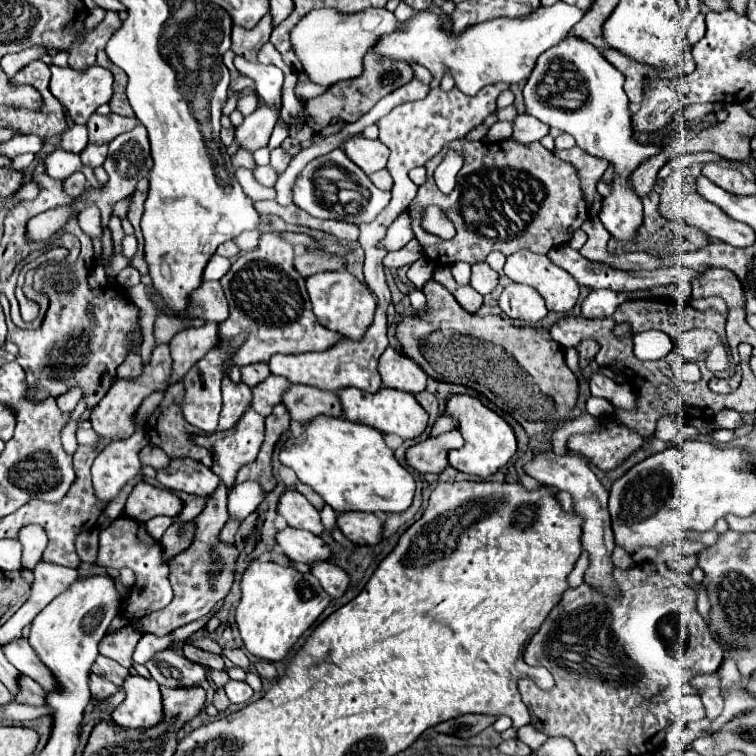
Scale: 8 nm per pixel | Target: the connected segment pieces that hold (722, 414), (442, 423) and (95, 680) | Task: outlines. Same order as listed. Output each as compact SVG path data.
M719 410L719 414L715 414L713 420L719 426L725 426L725 428L735 428L735 426L743 424L743 418L737 412L733 412L733 410Z
M441 414L441 416L439 416L439 420L435 422L435 426L433 426L433 430L431 430L431 434L429 434L429 436L433 438L433 436L439 436L439 434L443 434L443 432L449 432L453 426L455 426L455 424L453 424L445 414Z
M91 674L91 678L89 678L89 688L91 688L91 696L93 696L95 700L107 698L107 696L111 696L111 694L115 694L115 692L119 690L113 682L103 680L103 678L95 676L95 674Z

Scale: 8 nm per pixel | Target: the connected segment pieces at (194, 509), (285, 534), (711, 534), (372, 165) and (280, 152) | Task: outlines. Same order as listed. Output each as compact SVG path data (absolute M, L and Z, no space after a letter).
M199 498L199 500L195 500L195 502L189 502L189 504L185 504L185 506L183 506L183 510L179 512L177 520L181 520L181 522L187 522L187 520L193 520L193 518L197 518L197 516L201 514L201 510L203 510L203 506L205 506L206 501L206 498Z
M287 526L275 534L275 540L283 554L295 562L313 564L315 560L327 560L331 556L331 548L309 530Z
M715 530L707 531L705 534L699 534L699 532L687 532L685 537L688 540L695 540L697 542L705 542L705 544L713 544L717 540L717 532Z
M351 138L343 144L343 150L367 174L385 168L389 156L389 150L385 148L383 142L367 140L367 138Z
M275 148L275 150L271 150L271 168L273 168L275 172L283 174L285 168L289 166L289 162L291 162L291 156L289 156L283 148Z

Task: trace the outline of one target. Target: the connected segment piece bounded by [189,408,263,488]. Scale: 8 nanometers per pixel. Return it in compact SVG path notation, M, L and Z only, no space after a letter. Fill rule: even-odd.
M249 408L231 430L227 430L223 434L213 434L213 438L209 438L209 436L191 436L189 440L195 442L195 444L199 444L199 446L207 446L211 450L211 454L213 454L213 466L211 466L211 470L221 478L223 484L227 484L227 488L231 488L233 482L235 482L237 472L245 464L249 464L251 460L255 460L255 456L259 452L259 446L263 442L263 416L259 416L257 412L253 412Z

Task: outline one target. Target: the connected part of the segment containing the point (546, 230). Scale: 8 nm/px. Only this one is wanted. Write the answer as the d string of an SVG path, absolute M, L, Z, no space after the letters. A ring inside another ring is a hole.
M459 138L447 144L439 156L431 158L425 168L427 182L419 186L417 196L409 204L409 216L413 220L415 238L423 246L427 258L437 266L461 260L479 264L485 262L485 256L493 250L503 252L505 256L521 248L547 254L551 248L569 242L573 232L589 218L589 206L575 166L557 158L539 142L523 146L513 140L485 144ZM449 150L459 152L465 158L465 164L457 174L455 190L443 194L433 182L433 172ZM427 206L439 206L453 222L457 234L451 240L443 240L423 230L421 220Z

